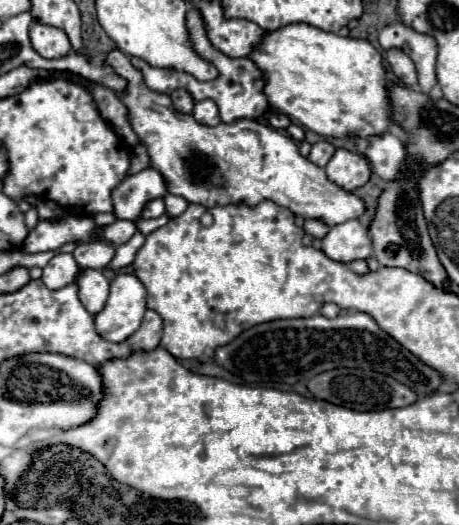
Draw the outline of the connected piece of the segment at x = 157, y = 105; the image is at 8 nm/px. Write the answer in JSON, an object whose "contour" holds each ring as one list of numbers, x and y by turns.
{"contour":[[109,52,107,62,119,76,129,80,121,100,129,110,133,130,149,150,151,166,165,176,171,194,207,208,227,204,255,206,263,200,273,200,299,218,321,220,327,226,365,214,365,200,329,182,325,170,303,158,289,136,257,120,237,120,215,128,197,124,191,114,177,112,167,94,149,90,141,72,131,66,123,52]]}

